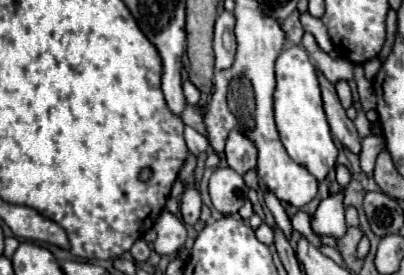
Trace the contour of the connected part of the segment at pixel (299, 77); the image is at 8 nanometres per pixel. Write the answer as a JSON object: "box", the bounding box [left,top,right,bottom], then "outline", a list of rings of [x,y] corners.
{"box":[274,46,336,180],"outline":[[[302,46],[284,48],[276,60],[276,90],[274,90],[274,114],[280,140],[290,154],[290,158],[310,170],[316,180],[324,180],[324,176],[336,166],[336,144],[330,134],[330,126],[326,122],[320,84],[316,76],[316,68]]]}

